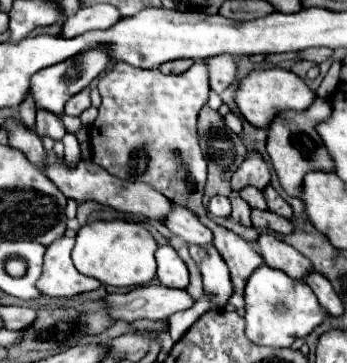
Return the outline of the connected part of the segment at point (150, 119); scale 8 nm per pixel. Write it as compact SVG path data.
M197 60L183 74L161 74L155 68L131 68L127 62L117 62L99 78L97 88L101 94L99 116L89 126L93 162L123 180L145 182L175 204L195 212L213 232L213 244L231 270L233 294L229 304L243 308L243 284L247 282L247 276L263 264L263 258L251 242L215 224L203 208L201 198L207 180L207 164L197 142L197 114L209 94L207 64Z

